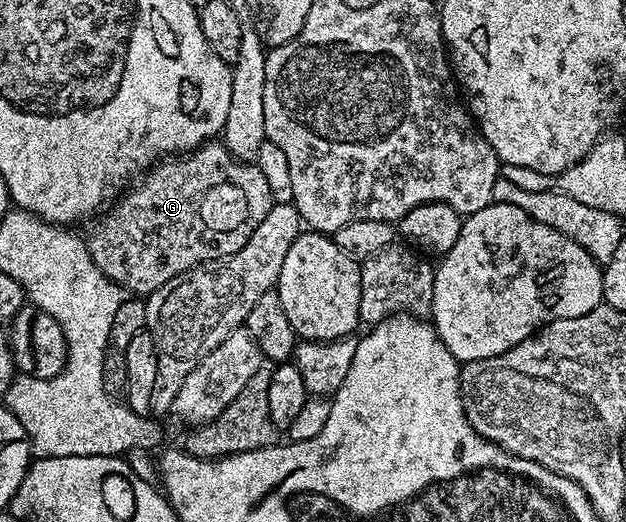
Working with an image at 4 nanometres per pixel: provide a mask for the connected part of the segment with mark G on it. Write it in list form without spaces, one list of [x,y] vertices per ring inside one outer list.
[[[210,139],[191,153],[158,160],[136,184],[126,188],[108,206],[109,214],[102,219],[101,225],[90,227],[89,254],[95,267],[99,267],[107,279],[130,294],[148,295],[175,279],[175,275],[183,275],[183,271],[202,265],[204,261],[235,255],[235,251],[251,239],[255,227],[267,219],[267,211],[273,205],[263,171],[259,171],[255,163],[237,160],[220,140]]]

